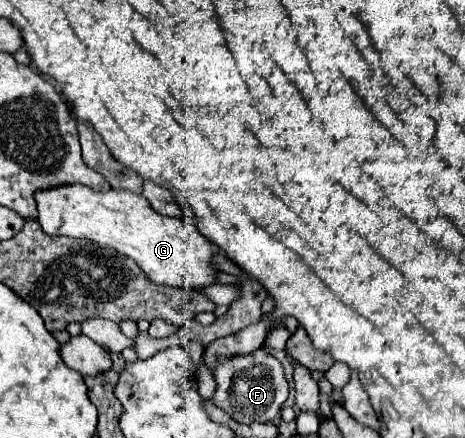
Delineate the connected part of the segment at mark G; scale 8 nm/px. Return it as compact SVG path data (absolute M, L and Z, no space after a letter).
M84 185L56 187L36 193L38 223L46 235L90 239L132 257L140 269L160 285L180 289L204 289L216 281L214 255L218 247L204 239L192 220L156 213L150 203L126 189L96 193Z

